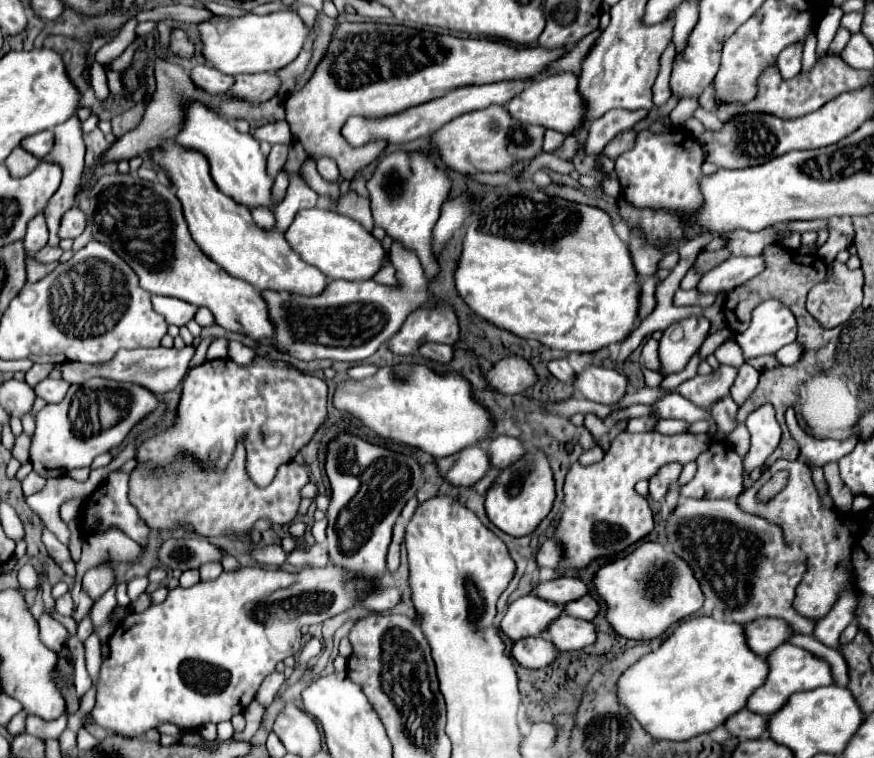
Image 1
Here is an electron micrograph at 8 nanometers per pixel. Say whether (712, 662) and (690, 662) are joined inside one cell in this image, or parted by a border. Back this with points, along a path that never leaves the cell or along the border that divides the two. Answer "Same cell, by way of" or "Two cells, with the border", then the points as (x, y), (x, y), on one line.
Same cell, by way of (701, 664)

